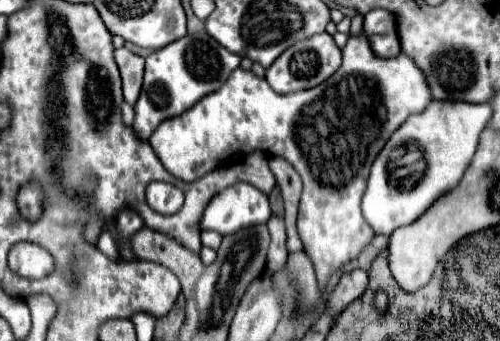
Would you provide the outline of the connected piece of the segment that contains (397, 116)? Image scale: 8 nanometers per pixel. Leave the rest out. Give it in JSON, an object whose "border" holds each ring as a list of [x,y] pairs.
{"border":[[[365,34],[349,36],[341,52],[343,64],[327,82],[311,90],[299,90],[291,94],[275,94],[265,78],[255,76],[251,70],[237,68],[231,72],[229,80],[215,90],[215,94],[199,100],[181,116],[165,120],[149,138],[149,144],[159,156],[161,164],[173,176],[185,182],[193,182],[219,166],[233,164],[253,150],[261,150],[267,156],[271,154],[285,158],[303,178],[297,228],[305,244],[305,252],[313,260],[319,288],[325,286],[329,274],[357,258],[359,252],[373,240],[375,232],[361,216],[361,196],[367,188],[369,168],[379,150],[385,146],[387,138],[405,122],[405,118],[423,112],[431,102],[431,90],[423,78],[423,70],[419,70],[419,66],[415,66],[407,54],[381,58],[373,52]]]}

